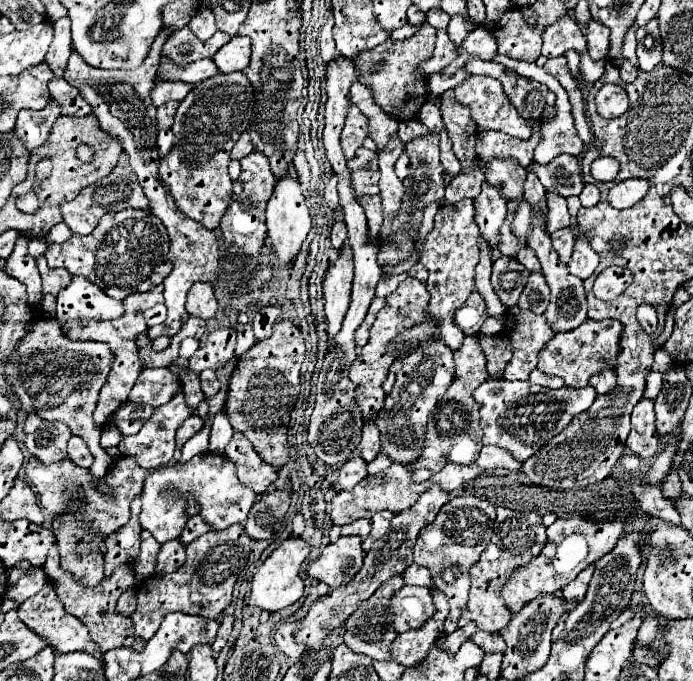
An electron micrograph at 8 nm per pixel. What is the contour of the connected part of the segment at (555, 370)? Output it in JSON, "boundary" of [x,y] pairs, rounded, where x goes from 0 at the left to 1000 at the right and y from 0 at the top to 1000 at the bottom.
{"boundary":[[[847,468],[841,477],[835,477],[827,486],[801,489],[798,498],[781,512],[775,542],[789,551],[810,554],[815,559],[815,565],[821,565],[821,568],[844,568],[850,562],[853,551],[861,551],[870,542],[890,539],[896,489],[899,489],[899,477],[887,468],[873,468],[873,471]]]}

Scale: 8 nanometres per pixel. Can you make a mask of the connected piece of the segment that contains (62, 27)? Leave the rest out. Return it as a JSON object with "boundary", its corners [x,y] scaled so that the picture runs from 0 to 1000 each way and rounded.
{"boundary":[[[88,25],[76,34],[79,54],[76,63],[65,81],[68,95],[79,110],[88,110],[97,98],[97,87],[102,81],[102,48],[100,48],[100,25]]]}

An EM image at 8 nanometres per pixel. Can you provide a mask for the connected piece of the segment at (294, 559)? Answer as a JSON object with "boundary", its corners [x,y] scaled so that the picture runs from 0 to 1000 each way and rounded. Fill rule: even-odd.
{"boundary":[[[417,789],[414,794],[408,794],[377,827],[374,838],[365,844],[359,888],[368,888],[380,897],[405,897],[405,894],[423,888],[426,883],[431,883],[431,877],[437,874],[437,850],[431,847],[431,833],[440,824],[440,818],[446,818],[446,809],[449,809],[446,800],[434,789]]]}

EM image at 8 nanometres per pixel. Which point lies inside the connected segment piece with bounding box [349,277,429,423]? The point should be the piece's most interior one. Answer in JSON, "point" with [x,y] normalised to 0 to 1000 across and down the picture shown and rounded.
{"point":[586,451]}

